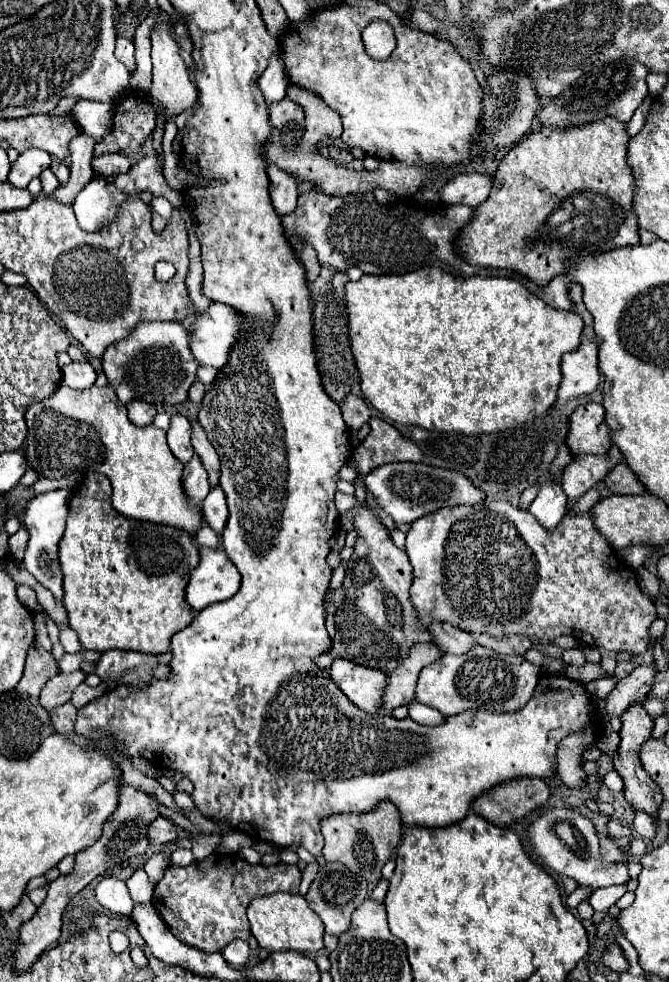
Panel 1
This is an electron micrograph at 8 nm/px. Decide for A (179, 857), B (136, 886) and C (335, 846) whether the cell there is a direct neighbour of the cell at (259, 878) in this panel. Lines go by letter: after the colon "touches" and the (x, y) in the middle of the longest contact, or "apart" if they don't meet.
A: touches (182, 865)
B: touches (152, 893)
C: apart

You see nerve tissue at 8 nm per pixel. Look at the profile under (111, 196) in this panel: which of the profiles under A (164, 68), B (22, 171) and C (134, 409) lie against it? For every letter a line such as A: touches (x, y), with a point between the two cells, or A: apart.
A: apart
B: apart
C: apart

